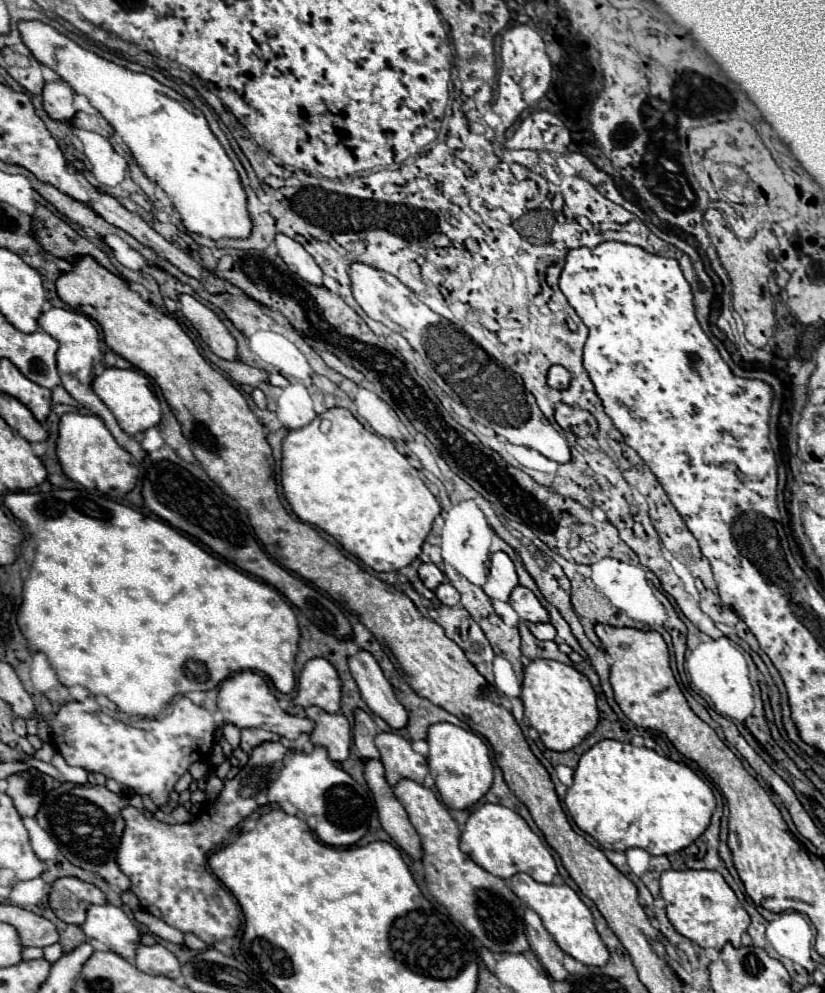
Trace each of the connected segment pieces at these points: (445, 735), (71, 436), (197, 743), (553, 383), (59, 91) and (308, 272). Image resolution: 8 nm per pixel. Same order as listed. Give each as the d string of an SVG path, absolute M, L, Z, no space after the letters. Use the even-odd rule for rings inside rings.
M434 723L428 729L428 747L430 775L436 779L436 789L448 809L468 809L488 793L492 785L492 763L488 747L478 735L452 723Z
M66 413L60 419L60 435L58 435L56 447L58 447L56 453L58 453L58 461L62 465L64 475L84 485L86 489L96 489L104 495L120 499L128 491L132 491L138 481L140 473L134 465L132 455L116 443L112 433L106 429L104 421L96 415Z
M180 697L170 715L154 719L150 729L144 731L130 727L104 711L96 711L92 699L86 699L84 703L70 701L62 705L54 717L52 729L54 747L64 755L68 765L102 773L106 779L114 779L120 785L134 789L138 795L148 795L162 807L168 803L170 791L188 767L208 759L214 747L216 723L210 711L194 705L188 697Z
M560 365L550 367L550 371L548 371L548 385L552 389L558 389L558 391L568 389L568 385L570 385L570 373L564 367L560 367Z
M60 81L60 83L46 83L42 99L44 99L46 113L54 121L70 123L74 119L74 115L76 115L74 93L72 93L68 83L64 83L64 81Z
M278 235L276 245L280 249L280 257L290 267L292 273L296 273L298 277L302 277L304 281L308 281L314 287L322 287L324 273L312 259L312 255L300 243L296 243L294 239L290 239L286 235Z

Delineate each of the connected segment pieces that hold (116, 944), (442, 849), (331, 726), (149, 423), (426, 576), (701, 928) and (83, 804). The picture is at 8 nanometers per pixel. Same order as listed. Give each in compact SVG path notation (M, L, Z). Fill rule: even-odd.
M110 903L90 905L82 931L86 937L104 943L110 951L122 955L126 961L134 961L136 947L140 945L140 931L122 913L122 909Z
M402 779L394 785L396 799L404 805L410 823L414 825L422 843L422 865L426 873L428 891L432 897L444 905L449 916L468 927L468 931L478 937L492 953L514 951L524 953L528 941L524 935L524 903L512 893L512 889L500 879L490 875L486 869L476 865L466 853L460 851L458 839L460 829L444 805L436 799L434 791Z
M308 707L306 717L316 723L310 741L312 745L322 745L332 761L346 761L350 751L350 725L342 713L326 715L318 707Z
M108 367L108 369L104 369L102 375L98 375L94 379L92 389L102 399L102 403L112 411L112 415L116 417L118 425L122 427L122 431L126 435L134 437L136 433L158 425L158 421L160 421L160 401L158 401L156 393L152 391L150 379L144 373L140 373L136 369Z
M422 563L418 569L418 575L428 589L436 589L444 581L444 573L434 563Z
M664 871L660 877L660 895L666 901L666 915L668 921L674 925L674 929L684 935L686 939L694 941L700 947L712 947L712 949L722 949L728 941L734 947L740 947L740 935L748 929L750 917L744 911L742 905L738 905L738 897L734 891L728 887L724 877L718 871Z
M62 783L58 789L46 795L36 821L46 833L56 837L56 845L72 865L78 865L92 873L100 873L112 887L128 891L130 879L126 879L126 875L122 875L116 865L116 851L124 831L124 819L120 811L126 805L128 799L124 795L112 793L102 785Z

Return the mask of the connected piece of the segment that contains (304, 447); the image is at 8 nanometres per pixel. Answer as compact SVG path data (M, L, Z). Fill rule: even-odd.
M328 409L310 425L288 431L282 439L280 477L284 497L296 517L332 535L350 555L374 571L398 571L410 565L420 555L432 521L440 513L438 499L428 491L420 471L408 463L406 455L400 455L390 439L364 429L348 409Z

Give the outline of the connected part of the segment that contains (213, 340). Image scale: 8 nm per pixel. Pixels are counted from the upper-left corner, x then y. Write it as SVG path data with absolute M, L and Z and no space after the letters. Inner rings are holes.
M180 295L178 303L180 303L180 311L184 313L184 317L194 325L194 329L198 331L202 341L212 349L212 353L228 361L238 359L236 341L214 311L210 311L206 305L196 301L192 295Z

